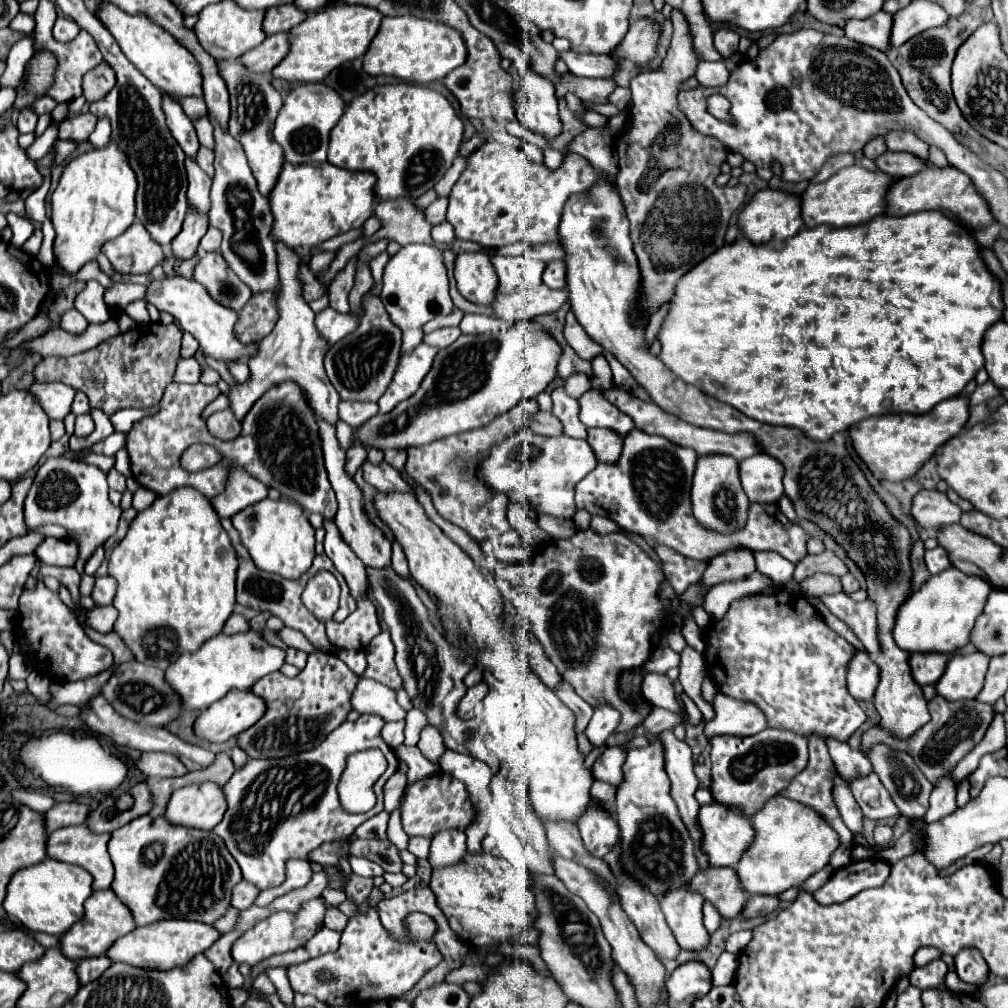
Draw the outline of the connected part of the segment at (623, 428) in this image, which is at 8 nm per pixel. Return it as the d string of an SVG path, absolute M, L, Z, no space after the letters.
M590 388L588 392L584 392L580 398L580 420L586 428L594 428L594 426L602 426L602 428L612 428L618 434L626 436L634 424L630 416L624 416L624 412L620 412L614 404L608 404L608 400L604 400L604 392L598 388Z

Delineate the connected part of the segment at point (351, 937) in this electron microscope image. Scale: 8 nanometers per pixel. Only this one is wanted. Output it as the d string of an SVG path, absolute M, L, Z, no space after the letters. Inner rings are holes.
M370 908L366 914L350 918L346 930L342 932L340 948L336 952L306 960L302 964L290 964L286 968L292 990L298 994L312 994L320 1002L326 1002L330 1006L364 1004L368 998L392 998L412 990L430 968L442 962L442 954L434 944L436 922L430 916L424 916L420 912L408 914L404 920L404 928L408 940L392 940L392 936L384 932L376 908ZM322 972L330 974L328 982L320 978Z

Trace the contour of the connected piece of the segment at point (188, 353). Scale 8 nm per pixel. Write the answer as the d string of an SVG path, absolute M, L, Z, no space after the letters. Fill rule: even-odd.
M183 332L181 341L182 359L194 356L198 348L199 344L196 339L190 333Z

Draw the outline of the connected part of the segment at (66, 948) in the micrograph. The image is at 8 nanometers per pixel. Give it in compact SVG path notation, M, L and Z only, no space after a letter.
M98 890L98 892L94 892L86 900L84 908L86 908L84 918L78 920L66 934L60 936L60 950L72 962L80 962L84 958L94 958L94 956L104 954L114 944L114 940L122 938L124 934L128 934L128 932L132 932L136 928L136 924L132 920L132 914L116 898L116 894L112 890Z

